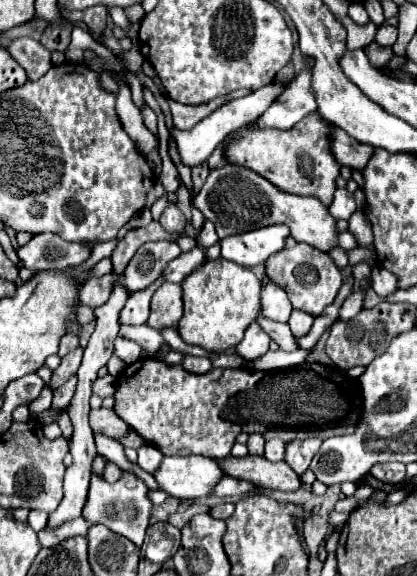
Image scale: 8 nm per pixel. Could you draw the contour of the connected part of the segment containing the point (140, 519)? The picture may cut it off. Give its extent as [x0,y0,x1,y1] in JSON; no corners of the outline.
[84,473,152,547]

